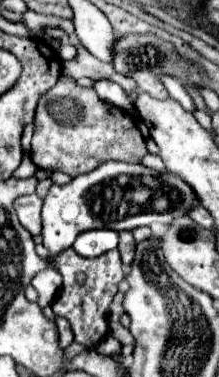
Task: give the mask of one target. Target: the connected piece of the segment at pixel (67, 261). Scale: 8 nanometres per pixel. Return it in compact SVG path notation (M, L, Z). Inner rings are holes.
M66 249L58 255L54 255L50 259L50 265L64 277L62 293L58 295L58 301L54 303L56 315L70 321L76 343L80 343L86 349L96 347L100 343L100 339L104 339L104 335L108 333L108 319L106 319L108 305L112 303L112 299L118 291L118 283L124 277L118 249L110 249L98 257L92 257L92 259L78 255L74 249ZM78 273L86 275L84 283L76 281ZM72 301L76 301L76 303L72 303Z

